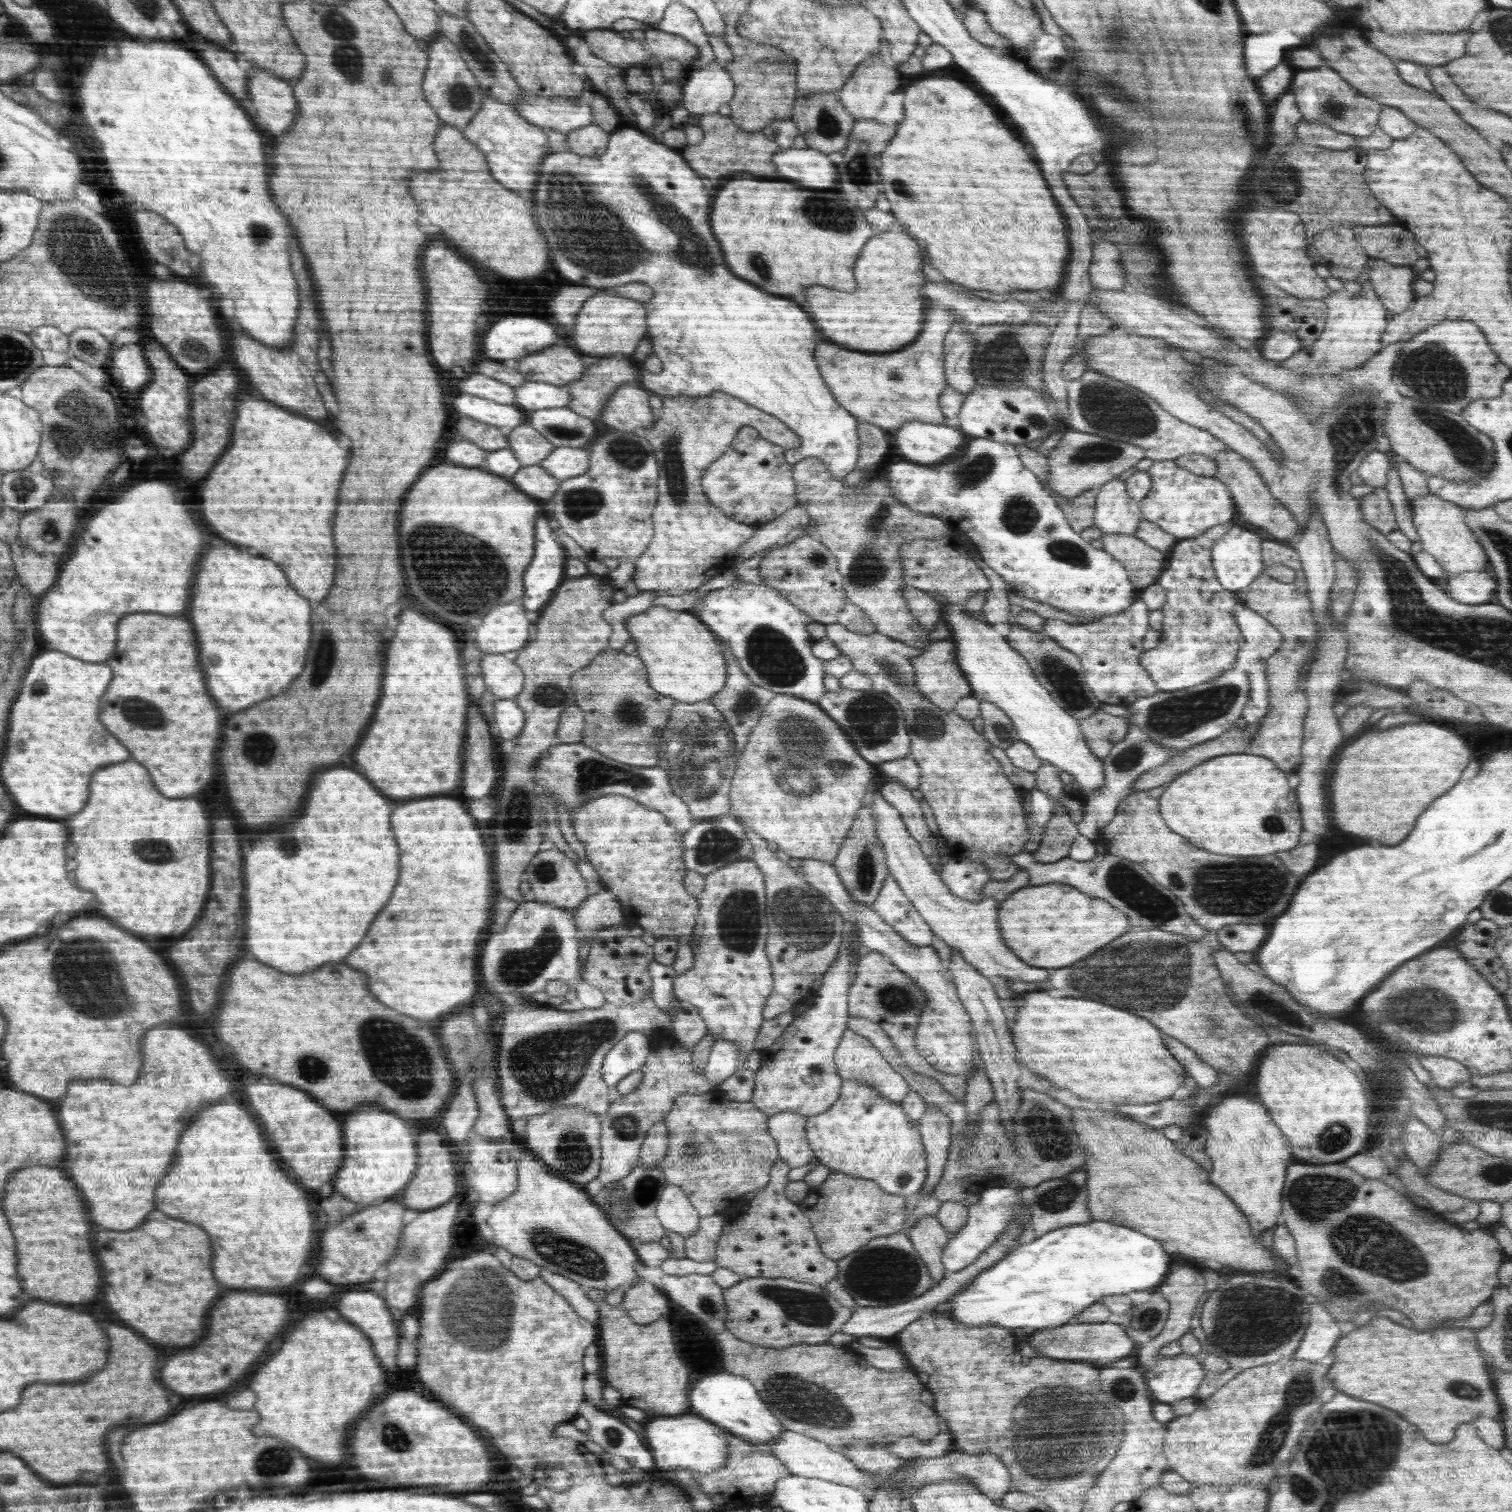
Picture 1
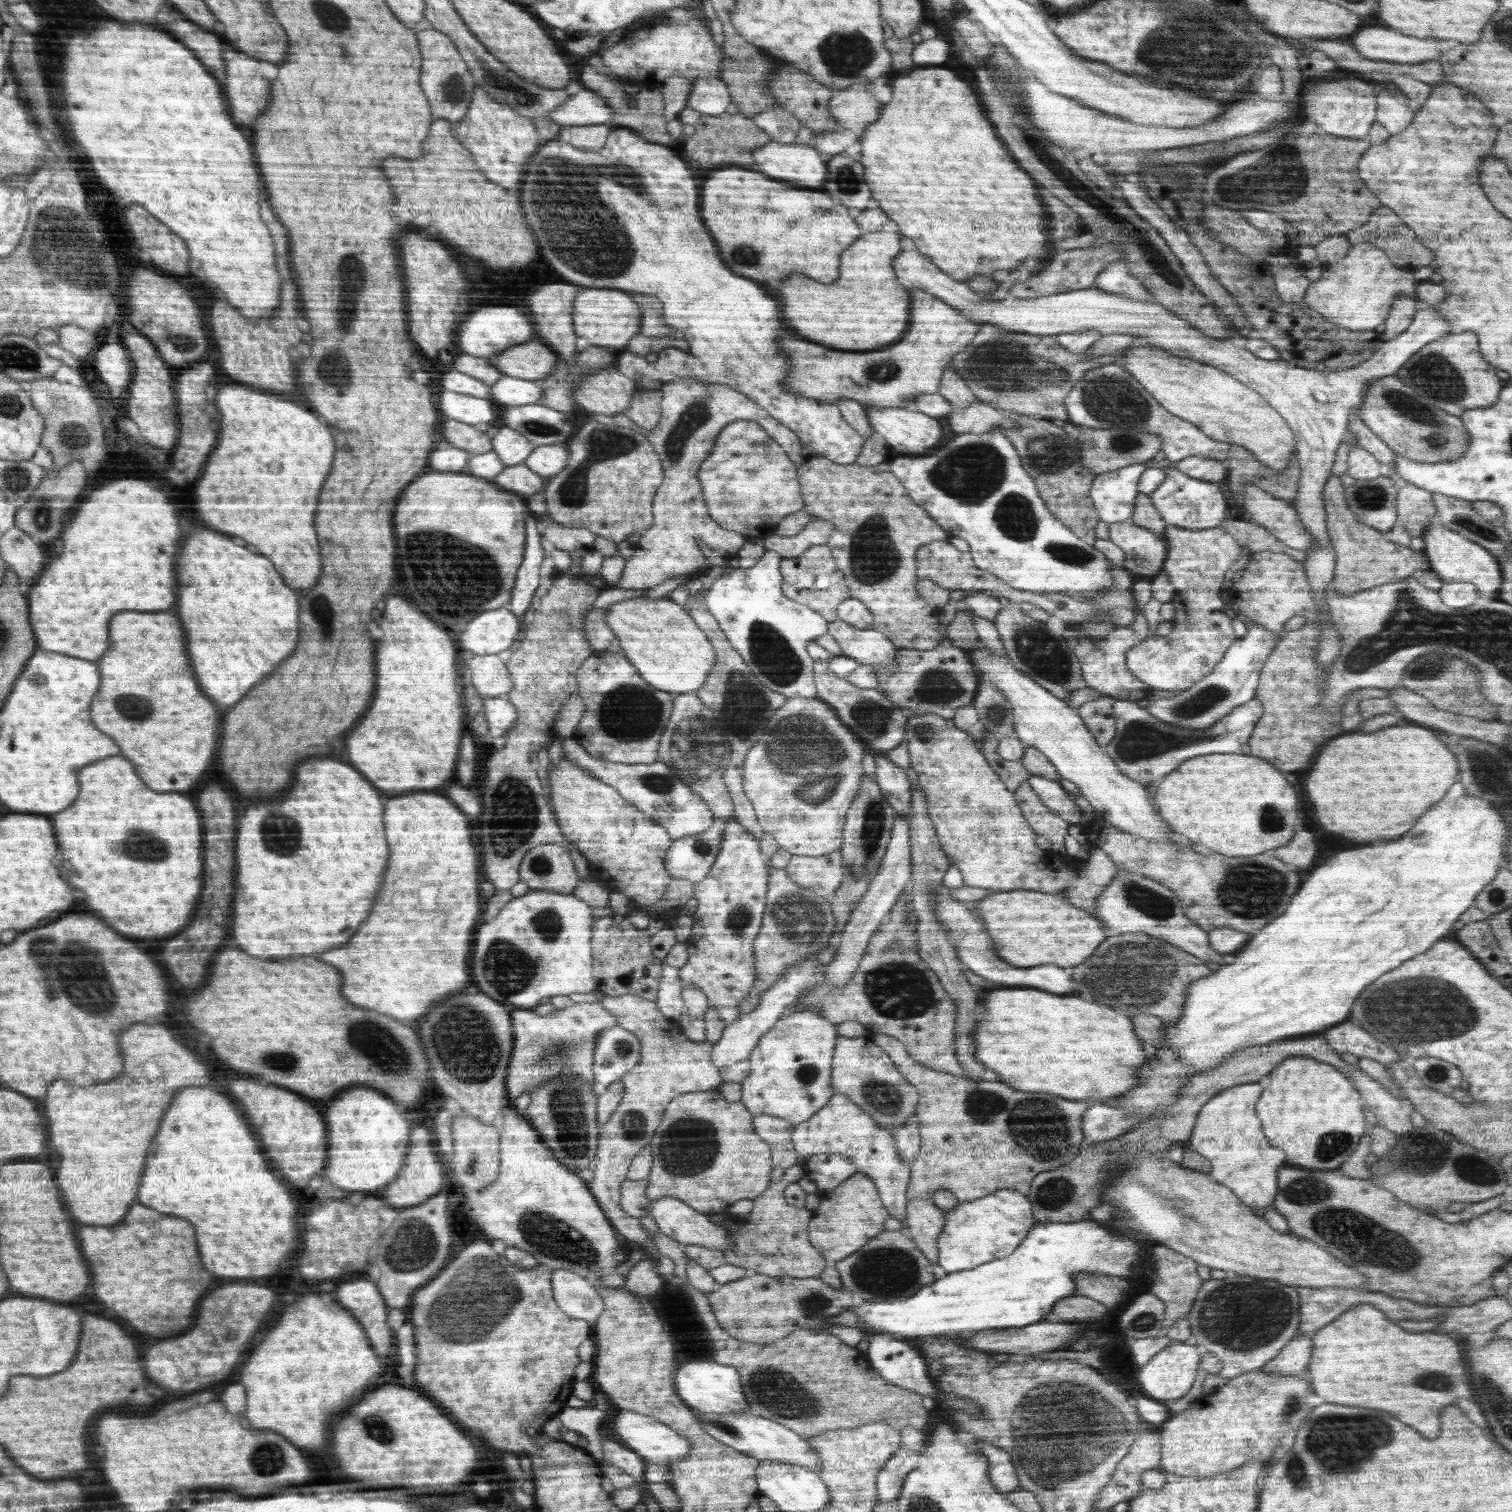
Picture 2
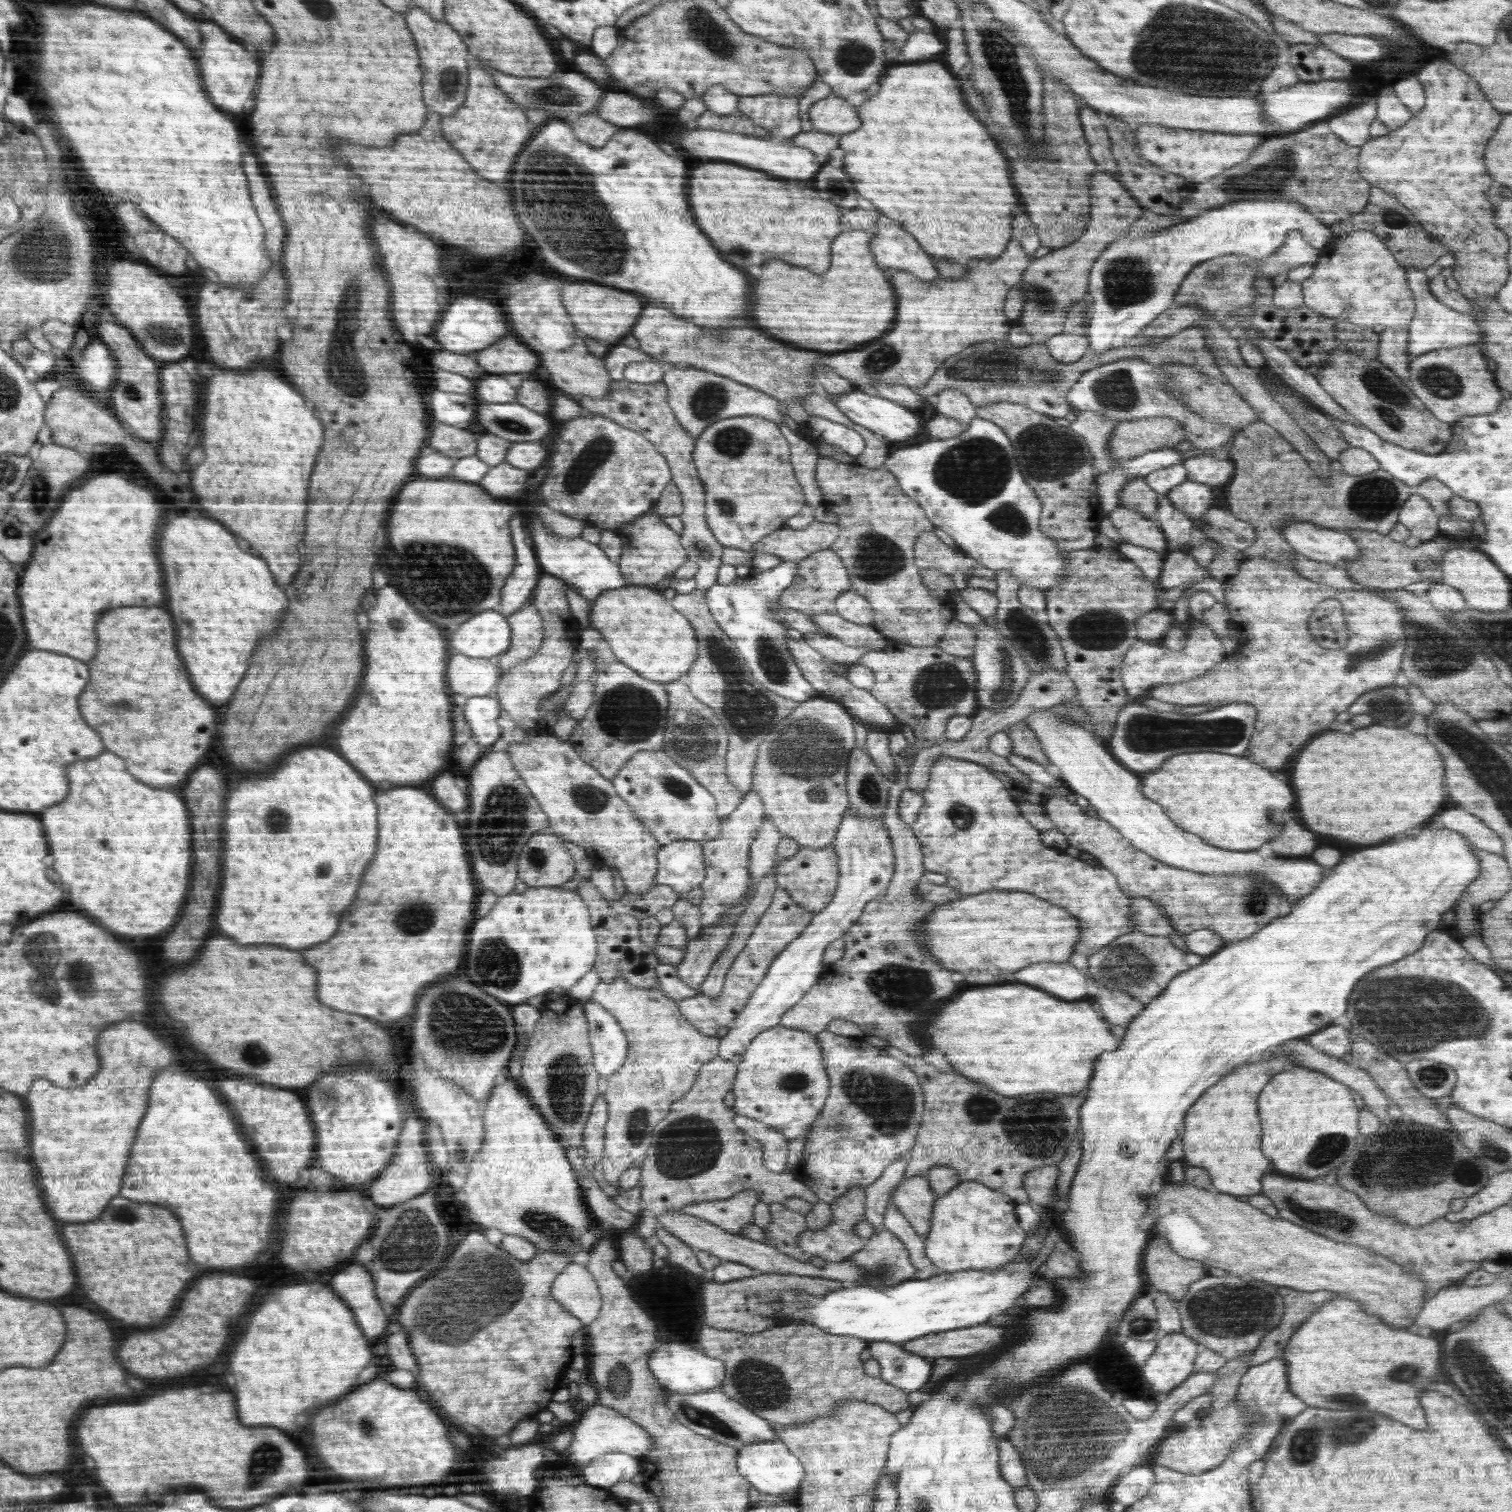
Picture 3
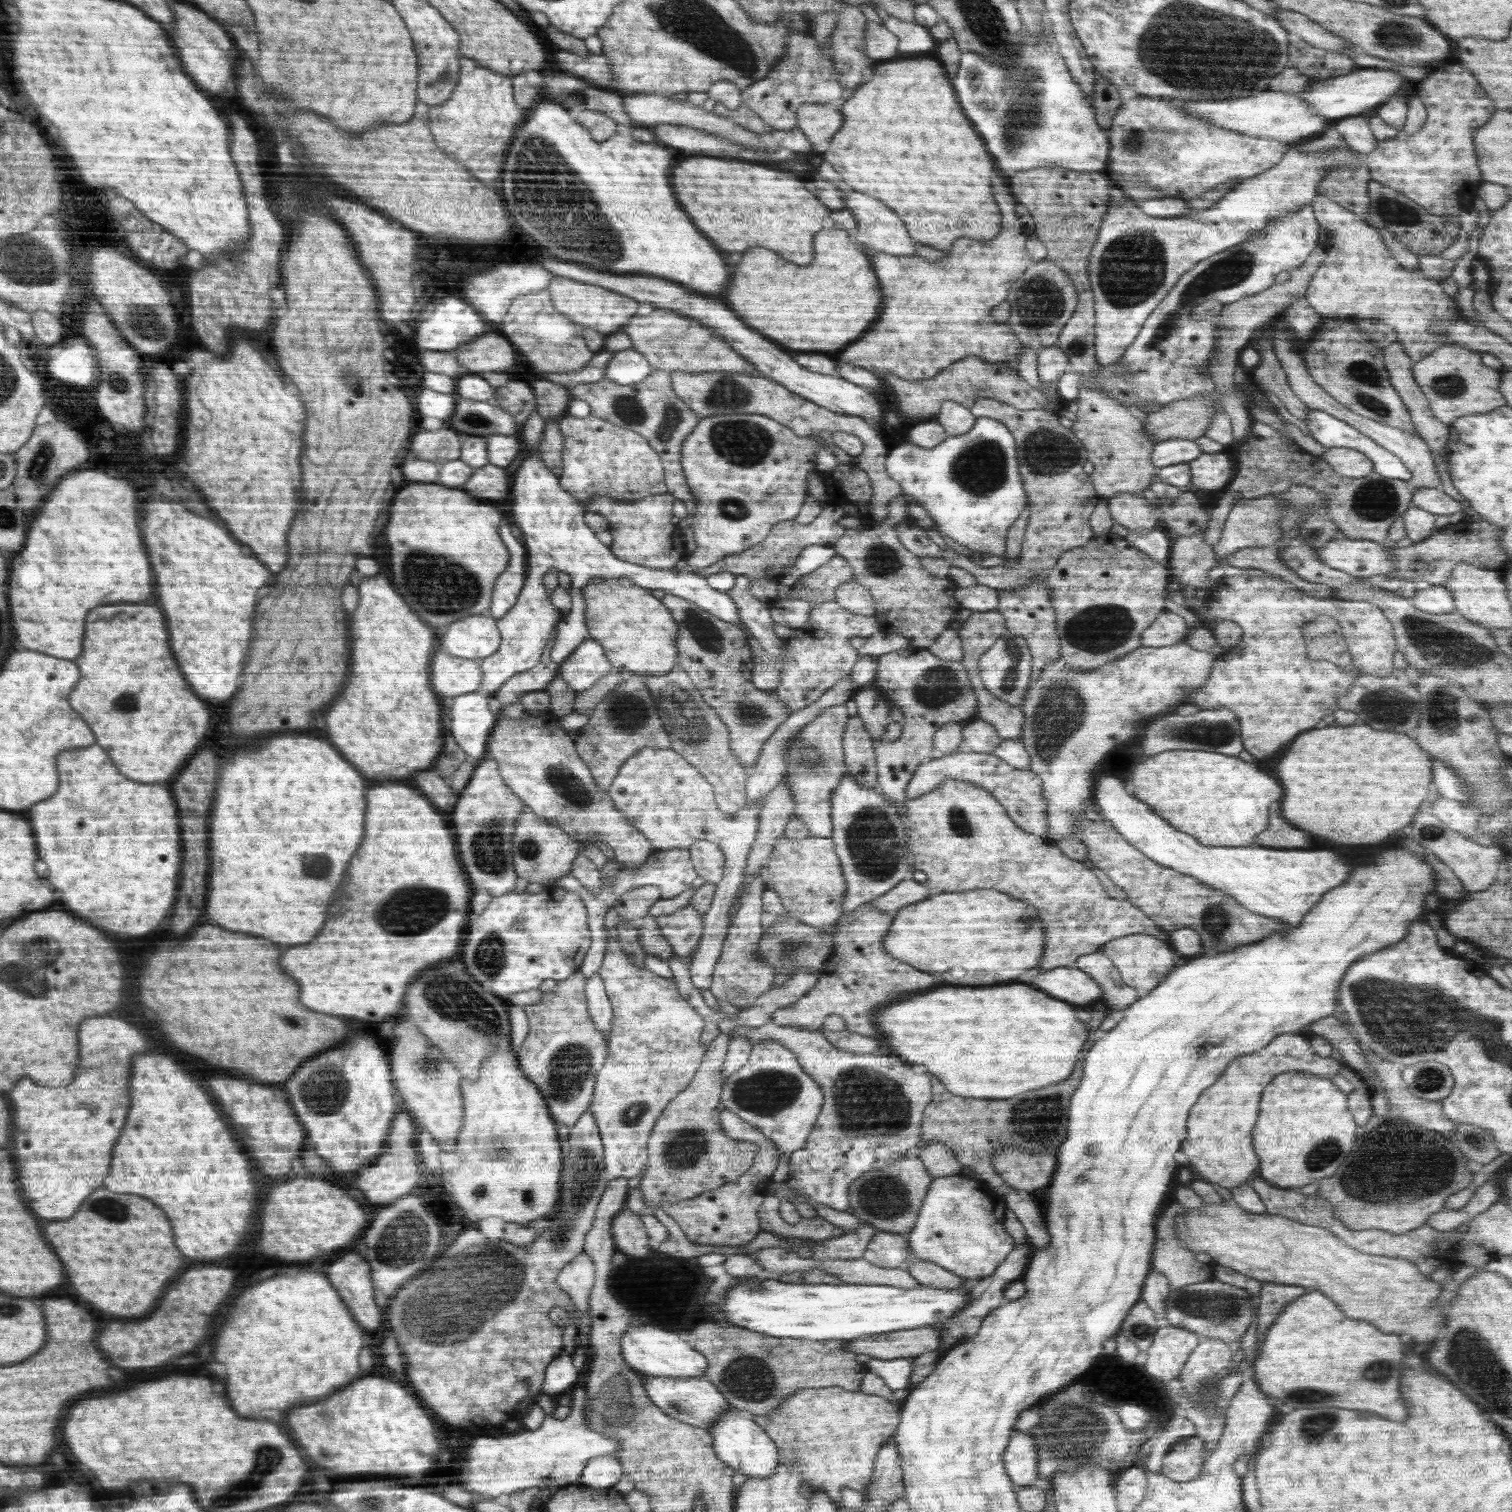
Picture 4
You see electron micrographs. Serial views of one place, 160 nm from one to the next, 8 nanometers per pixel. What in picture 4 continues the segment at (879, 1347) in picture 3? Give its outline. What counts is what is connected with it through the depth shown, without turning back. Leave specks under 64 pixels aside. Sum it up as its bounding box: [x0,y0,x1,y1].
[867,1358,913,1390]

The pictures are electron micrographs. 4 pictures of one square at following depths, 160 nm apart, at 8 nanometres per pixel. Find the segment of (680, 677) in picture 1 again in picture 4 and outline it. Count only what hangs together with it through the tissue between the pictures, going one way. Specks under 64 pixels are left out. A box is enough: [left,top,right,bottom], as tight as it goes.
[581,578,680,675]

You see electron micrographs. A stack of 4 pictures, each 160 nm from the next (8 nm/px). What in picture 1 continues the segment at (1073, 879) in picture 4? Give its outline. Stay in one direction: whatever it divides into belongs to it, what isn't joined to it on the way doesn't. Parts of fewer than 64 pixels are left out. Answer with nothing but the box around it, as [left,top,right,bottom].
[827,622,1031,881]

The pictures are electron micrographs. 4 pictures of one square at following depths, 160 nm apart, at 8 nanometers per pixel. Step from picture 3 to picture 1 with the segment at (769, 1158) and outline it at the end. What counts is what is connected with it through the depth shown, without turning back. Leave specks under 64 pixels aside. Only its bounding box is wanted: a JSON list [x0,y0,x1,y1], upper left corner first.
[769,1111,814,1169]

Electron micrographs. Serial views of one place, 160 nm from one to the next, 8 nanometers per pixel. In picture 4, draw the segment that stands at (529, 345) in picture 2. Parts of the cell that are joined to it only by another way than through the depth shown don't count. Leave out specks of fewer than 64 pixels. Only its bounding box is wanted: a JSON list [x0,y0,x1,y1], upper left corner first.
[456,334,516,373]

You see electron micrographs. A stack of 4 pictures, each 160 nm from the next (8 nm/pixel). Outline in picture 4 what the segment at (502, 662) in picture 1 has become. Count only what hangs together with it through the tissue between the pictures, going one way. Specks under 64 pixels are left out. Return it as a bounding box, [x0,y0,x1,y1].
[434,650,484,696]

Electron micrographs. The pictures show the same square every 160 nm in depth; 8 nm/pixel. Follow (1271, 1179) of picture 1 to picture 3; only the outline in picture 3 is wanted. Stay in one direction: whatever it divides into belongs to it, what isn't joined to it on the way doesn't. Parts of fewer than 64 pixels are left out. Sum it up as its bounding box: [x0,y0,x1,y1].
[1181,1047,1294,1197]

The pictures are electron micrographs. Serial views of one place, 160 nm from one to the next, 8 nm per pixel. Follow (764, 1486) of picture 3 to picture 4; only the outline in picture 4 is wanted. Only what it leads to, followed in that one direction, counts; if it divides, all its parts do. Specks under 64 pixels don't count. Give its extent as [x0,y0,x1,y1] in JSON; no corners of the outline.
[708,1409,782,1478]

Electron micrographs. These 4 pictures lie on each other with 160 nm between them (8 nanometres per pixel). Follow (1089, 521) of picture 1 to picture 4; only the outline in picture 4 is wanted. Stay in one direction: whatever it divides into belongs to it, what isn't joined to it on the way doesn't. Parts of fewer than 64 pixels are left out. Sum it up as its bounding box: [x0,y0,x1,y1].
[941,398,1101,591]

